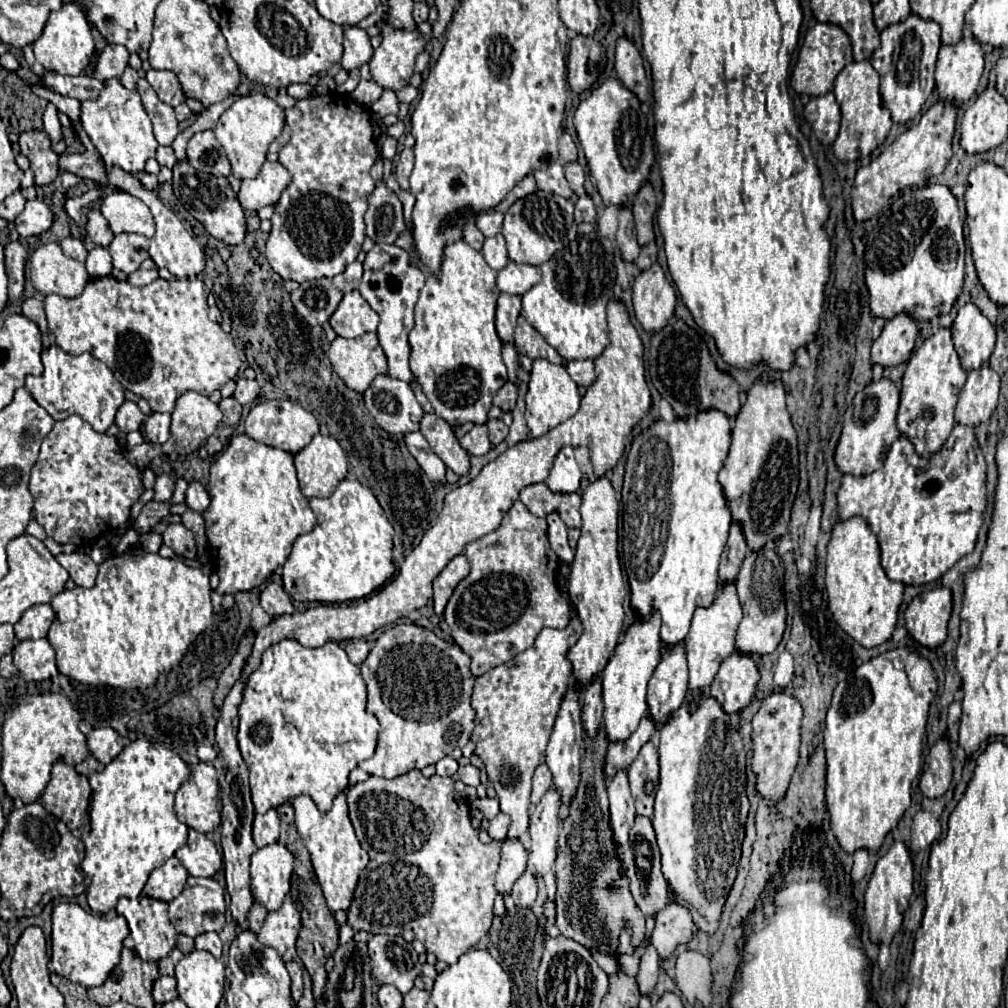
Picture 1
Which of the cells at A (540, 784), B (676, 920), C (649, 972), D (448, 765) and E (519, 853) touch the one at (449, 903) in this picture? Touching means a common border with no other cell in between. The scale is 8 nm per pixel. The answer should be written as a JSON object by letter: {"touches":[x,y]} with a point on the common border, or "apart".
{"A":"apart","B":"apart","C":"apart","D":{"touches":[442,775]},"E":{"touches":[497,868]}}

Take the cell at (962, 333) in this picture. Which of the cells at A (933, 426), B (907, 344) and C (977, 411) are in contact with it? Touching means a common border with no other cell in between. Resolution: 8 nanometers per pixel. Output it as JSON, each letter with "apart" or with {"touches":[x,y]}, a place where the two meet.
{"A":{"touches":[956,350]},"B":"apart","C":{"touches":[979,367]}}

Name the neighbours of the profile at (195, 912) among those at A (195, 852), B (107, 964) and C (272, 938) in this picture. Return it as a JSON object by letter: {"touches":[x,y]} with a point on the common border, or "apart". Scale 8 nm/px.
{"A":{"touches":[200,876]},"B":"apart","C":"apart"}

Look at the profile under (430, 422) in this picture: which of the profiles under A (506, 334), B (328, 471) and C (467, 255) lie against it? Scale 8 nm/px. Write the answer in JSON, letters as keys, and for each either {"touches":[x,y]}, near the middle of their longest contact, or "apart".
{"A":"apart","B":"apart","C":{"touches":[444,419]}}

